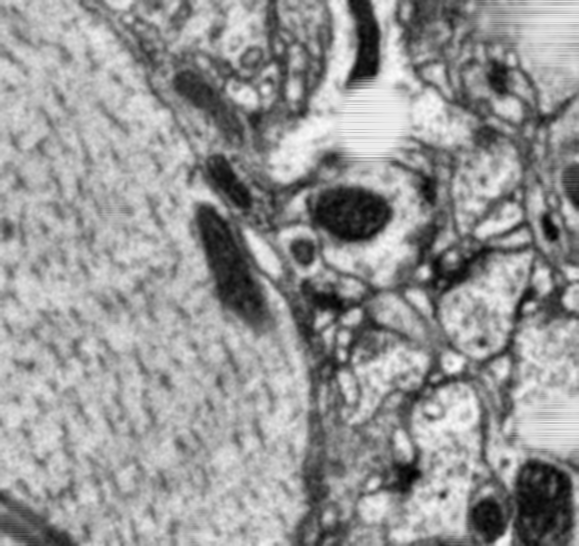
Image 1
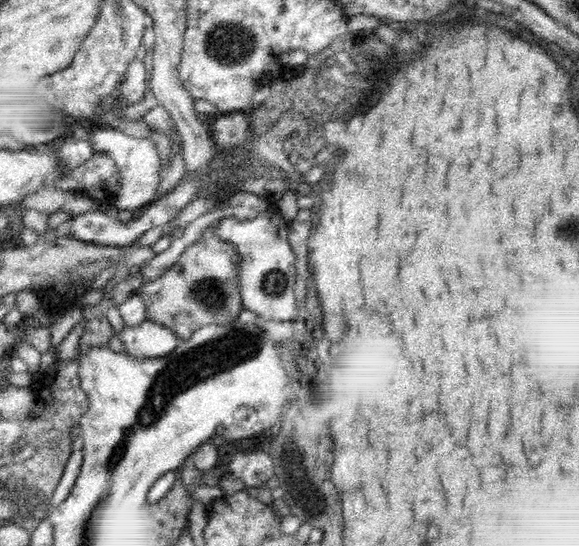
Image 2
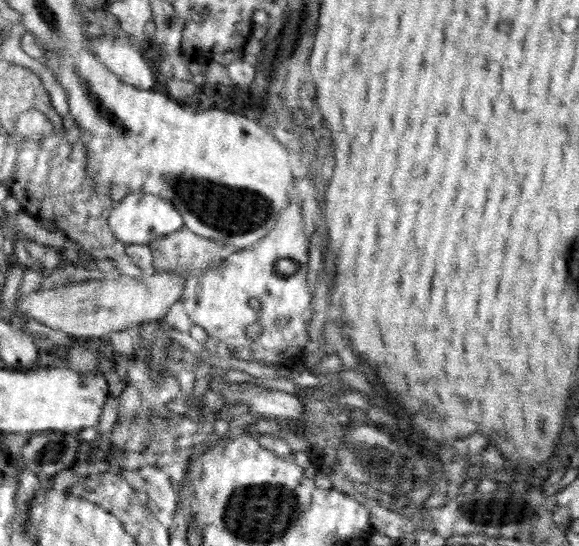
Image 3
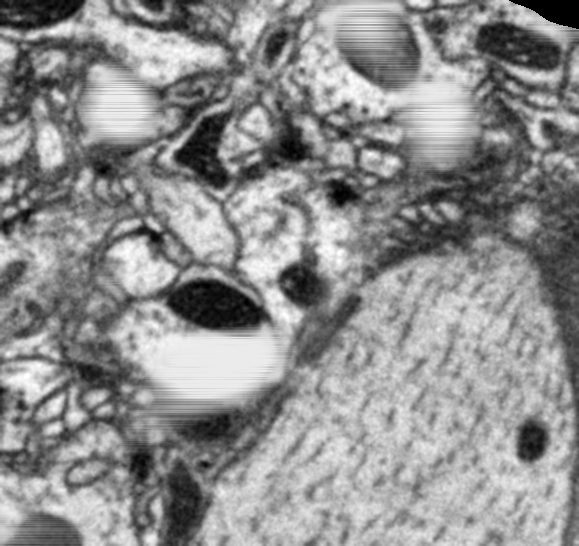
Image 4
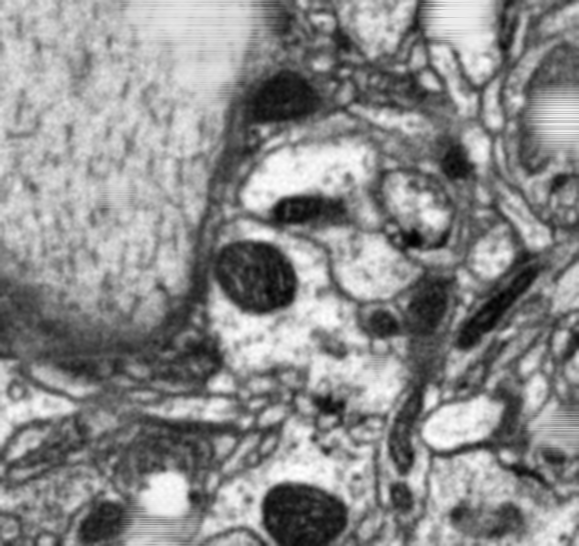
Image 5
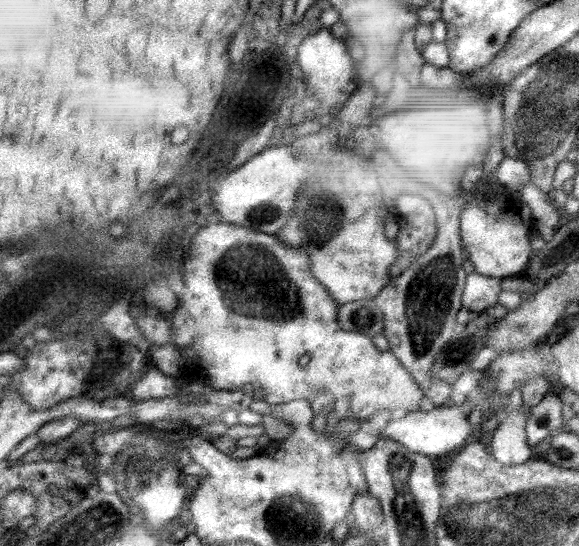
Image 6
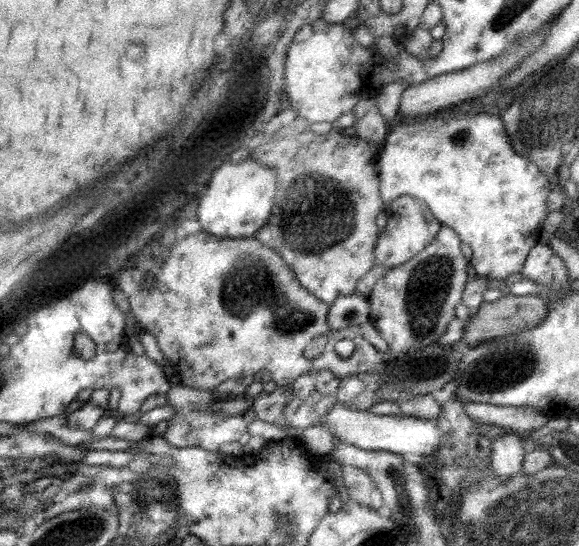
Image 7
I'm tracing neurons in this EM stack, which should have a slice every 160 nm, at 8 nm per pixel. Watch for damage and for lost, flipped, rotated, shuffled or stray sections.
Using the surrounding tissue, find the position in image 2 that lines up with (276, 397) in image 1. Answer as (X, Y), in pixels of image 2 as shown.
(354, 166)

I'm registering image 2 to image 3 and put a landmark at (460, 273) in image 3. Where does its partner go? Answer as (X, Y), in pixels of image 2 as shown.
(460, 254)

